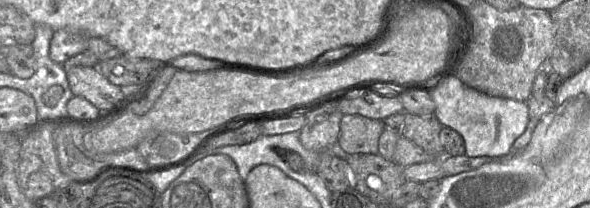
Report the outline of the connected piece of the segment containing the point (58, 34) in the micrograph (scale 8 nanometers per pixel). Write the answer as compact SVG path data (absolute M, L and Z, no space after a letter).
M68 28L55 31L49 46L51 60L62 65L69 58L88 51L90 38L82 32Z

